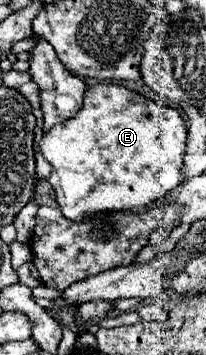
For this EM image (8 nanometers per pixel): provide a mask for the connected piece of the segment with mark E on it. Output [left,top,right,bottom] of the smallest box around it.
[41,84,187,220]

